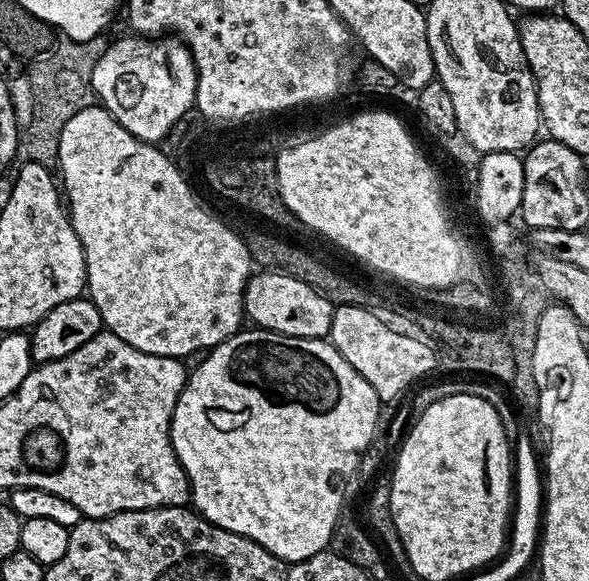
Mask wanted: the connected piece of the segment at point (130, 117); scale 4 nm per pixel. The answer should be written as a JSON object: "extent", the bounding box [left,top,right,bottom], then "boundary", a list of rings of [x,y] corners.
{"extent":[91,36,197,144],"boundary":[[[128,36],[118,42],[110,41],[106,50],[99,56],[95,64],[91,84],[96,101],[109,111],[111,117],[123,124],[131,136],[144,142],[158,144],[169,136],[172,126],[184,119],[194,109],[197,101],[197,69],[193,57],[185,47],[185,43],[176,36],[158,36],[146,38],[144,36]]]}

